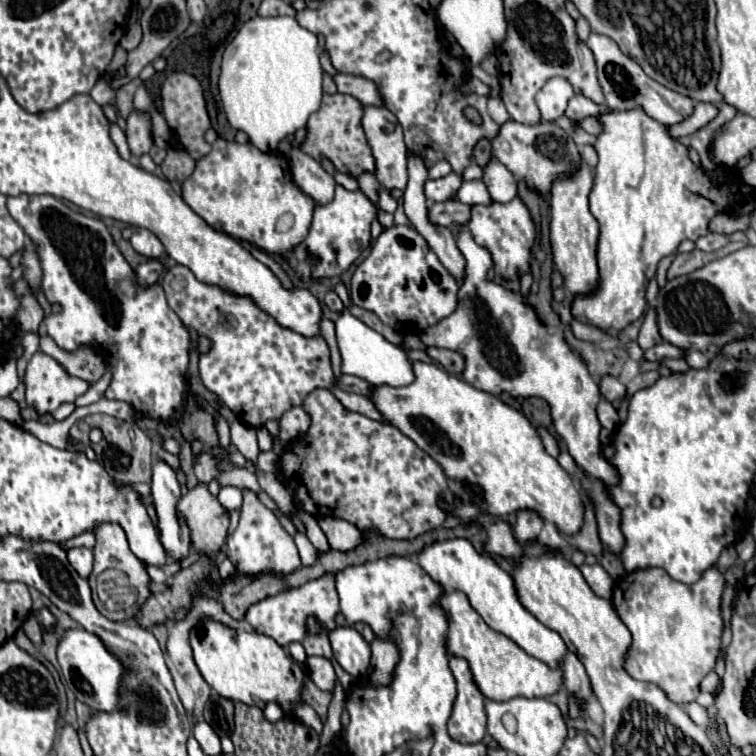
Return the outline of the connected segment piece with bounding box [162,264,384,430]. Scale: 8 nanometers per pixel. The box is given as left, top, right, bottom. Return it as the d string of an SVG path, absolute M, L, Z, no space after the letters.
M174 264L166 276L162 278L162 288L166 292L170 308L180 316L180 320L186 326L192 326L198 336L208 338L212 342L210 350L206 354L200 354L200 378L208 390L218 394L218 398L238 416L240 422L244 422L250 428L262 428L268 420L280 420L290 408L302 406L304 398L316 390L316 388L326 388L330 390L344 408L352 412L360 412L372 420L384 422L382 414L376 410L376 406L358 394L350 394L340 390L334 384L334 374L330 368L330 350L324 342L324 338L304 338L288 328L282 328L276 324L272 316L262 312L250 298L244 296L232 296L218 286L208 286L200 280L194 278L194 274L180 264Z

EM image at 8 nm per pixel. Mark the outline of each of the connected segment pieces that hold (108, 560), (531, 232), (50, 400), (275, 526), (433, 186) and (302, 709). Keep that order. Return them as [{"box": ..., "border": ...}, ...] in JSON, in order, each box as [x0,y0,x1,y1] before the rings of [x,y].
[{"box":[90,522,150,622],"border":[[[100,522],[100,526],[94,526],[94,536],[96,536],[96,546],[94,546],[94,570],[92,570],[92,574],[90,574],[90,584],[96,588],[96,576],[98,576],[100,572],[104,572],[104,570],[108,570],[108,568],[118,568],[118,570],[126,572],[126,576],[130,578],[130,584],[132,584],[132,588],[134,588],[134,594],[136,594],[136,600],[134,600],[134,604],[132,604],[130,610],[108,612],[108,610],[104,608],[104,616],[106,616],[108,620],[116,620],[116,622],[132,620],[132,616],[136,614],[138,606],[150,596],[150,594],[148,594],[148,592],[150,592],[150,590],[148,590],[150,578],[148,578],[148,574],[146,574],[146,570],[144,570],[144,562],[140,562],[140,560],[130,552],[128,542],[126,542],[126,534],[124,534],[124,530],[122,530],[120,524],[116,524],[116,522]]]},{"box":[452,196,536,280],"border":[[[516,196],[508,204],[500,204],[492,200],[486,206],[472,206],[470,210],[472,210],[470,220],[466,224],[456,224],[452,228],[452,234],[456,236],[460,234],[460,230],[470,230],[474,236],[474,242],[490,250],[494,272],[502,280],[518,280],[522,274],[530,272],[532,246],[536,242],[536,224],[532,220],[530,210],[522,202],[522,198]]]},{"box":[26,352,90,414],"border":[[[36,352],[26,366],[26,402],[28,402],[28,406],[36,408],[38,414],[52,412],[52,410],[56,410],[56,406],[60,406],[64,402],[74,402],[88,388],[90,388],[90,384],[86,384],[80,378],[70,376],[54,358],[46,356],[44,352]]]},{"box":[226,490,300,576],"border":[[[250,490],[244,492],[244,504],[238,528],[232,534],[228,534],[226,546],[228,546],[228,558],[238,566],[242,574],[254,576],[258,572],[268,572],[268,570],[288,574],[300,568],[300,556],[294,538],[284,530],[274,512],[266,508]]]},{"box":[424,172,464,202],"border":[[[456,172],[448,174],[444,178],[438,178],[438,180],[426,180],[424,194],[426,194],[428,202],[444,202],[458,192],[462,182],[464,182],[462,174],[456,174]]]},{"box":[293,701,322,734],"border":[[[300,701],[298,704],[294,705],[293,711],[299,720],[302,720],[306,726],[310,726],[310,728],[314,728],[318,734],[322,732],[322,722],[320,722],[320,718],[316,716],[316,712],[312,710],[311,706],[304,704],[304,702]]]}]

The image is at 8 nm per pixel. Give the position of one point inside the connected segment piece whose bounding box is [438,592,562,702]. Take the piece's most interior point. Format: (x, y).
(500, 668)

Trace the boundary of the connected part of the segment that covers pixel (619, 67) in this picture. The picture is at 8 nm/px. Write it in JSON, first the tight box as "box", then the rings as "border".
{"box":[586,34,694,126],"border":[[[590,34],[586,44],[594,54],[596,68],[598,68],[598,82],[604,90],[606,104],[612,110],[642,108],[650,118],[654,118],[656,122],[660,122],[664,126],[674,126],[674,124],[686,120],[688,116],[692,116],[694,102],[690,98],[684,98],[682,94],[676,94],[674,90],[668,90],[660,82],[648,78],[644,74],[644,70],[632,58],[628,58],[626,54],[620,52],[620,48],[616,46],[616,42],[612,38],[600,36],[600,34]]]}

